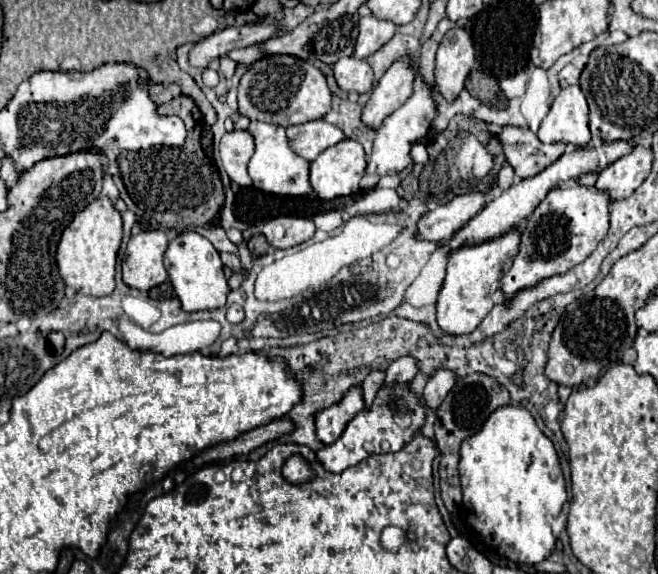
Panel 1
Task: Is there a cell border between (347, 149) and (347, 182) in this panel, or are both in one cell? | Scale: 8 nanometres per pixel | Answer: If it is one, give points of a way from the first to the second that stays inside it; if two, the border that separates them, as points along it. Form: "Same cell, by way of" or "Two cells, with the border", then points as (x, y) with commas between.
Same cell, by way of (341, 178)

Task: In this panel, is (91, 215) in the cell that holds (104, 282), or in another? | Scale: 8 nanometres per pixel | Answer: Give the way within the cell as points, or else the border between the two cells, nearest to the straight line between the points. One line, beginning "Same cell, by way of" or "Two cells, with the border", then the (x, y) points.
Same cell, by way of (104, 280), (87, 237)

